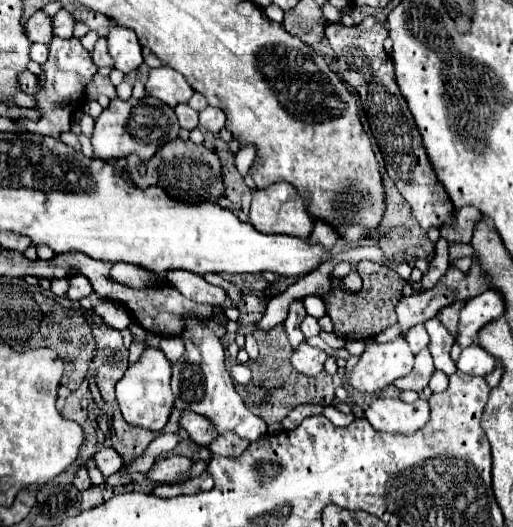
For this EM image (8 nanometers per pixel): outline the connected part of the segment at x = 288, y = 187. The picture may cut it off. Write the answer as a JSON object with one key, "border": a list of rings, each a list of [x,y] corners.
{"border":[[[276,182],[252,194],[250,222],[264,234],[290,234],[300,238],[308,238],[314,228],[314,218],[308,212],[308,204],[304,202],[304,196],[300,196],[298,190],[288,182]]]}

